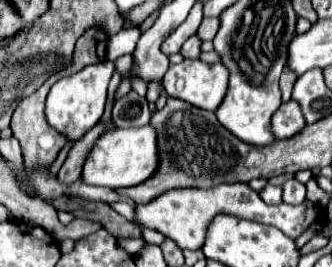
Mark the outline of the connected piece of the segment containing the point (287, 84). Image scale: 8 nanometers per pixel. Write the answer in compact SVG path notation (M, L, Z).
M285 68L285 70L283 70L283 76L281 76L281 82L279 82L279 86L281 86L281 94L283 94L283 102L291 100L291 90L293 90L295 80L297 80L297 76Z

